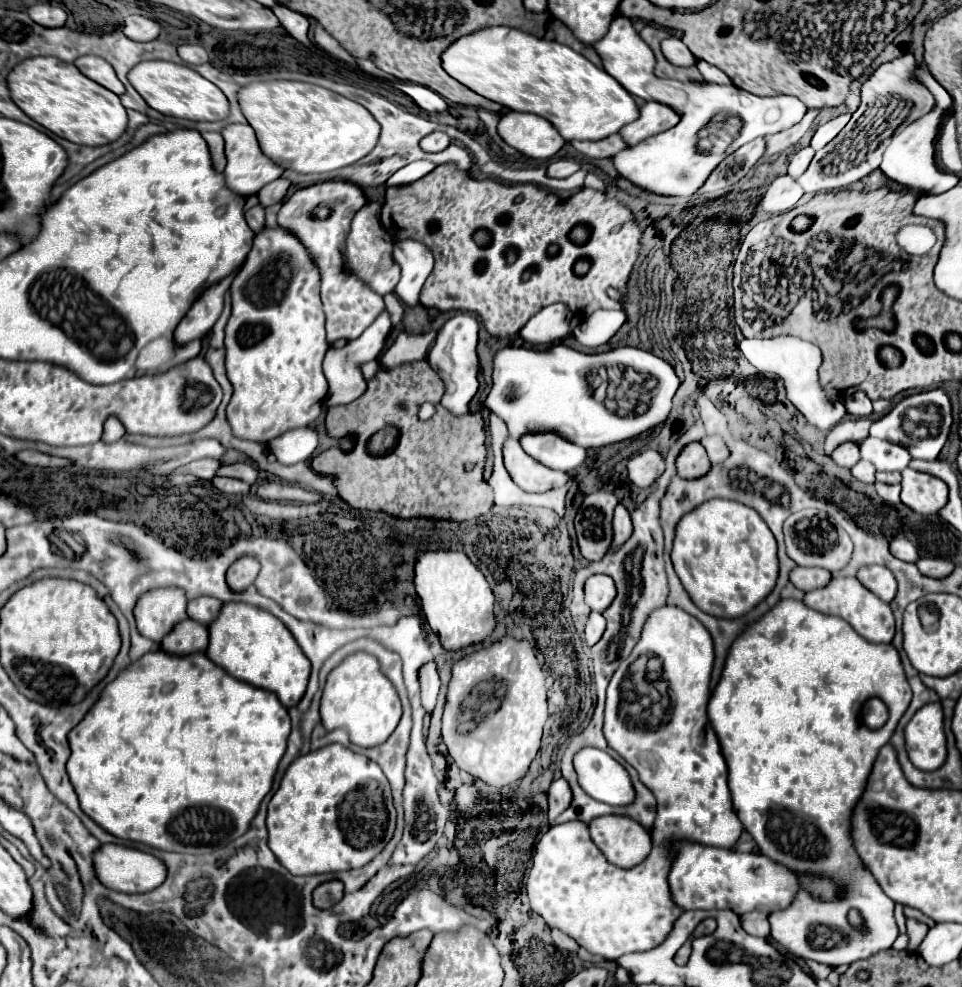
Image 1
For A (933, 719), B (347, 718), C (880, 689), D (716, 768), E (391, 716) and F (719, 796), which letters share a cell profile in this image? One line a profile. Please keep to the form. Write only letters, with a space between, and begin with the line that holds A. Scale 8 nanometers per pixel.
A
B E
C
D F

